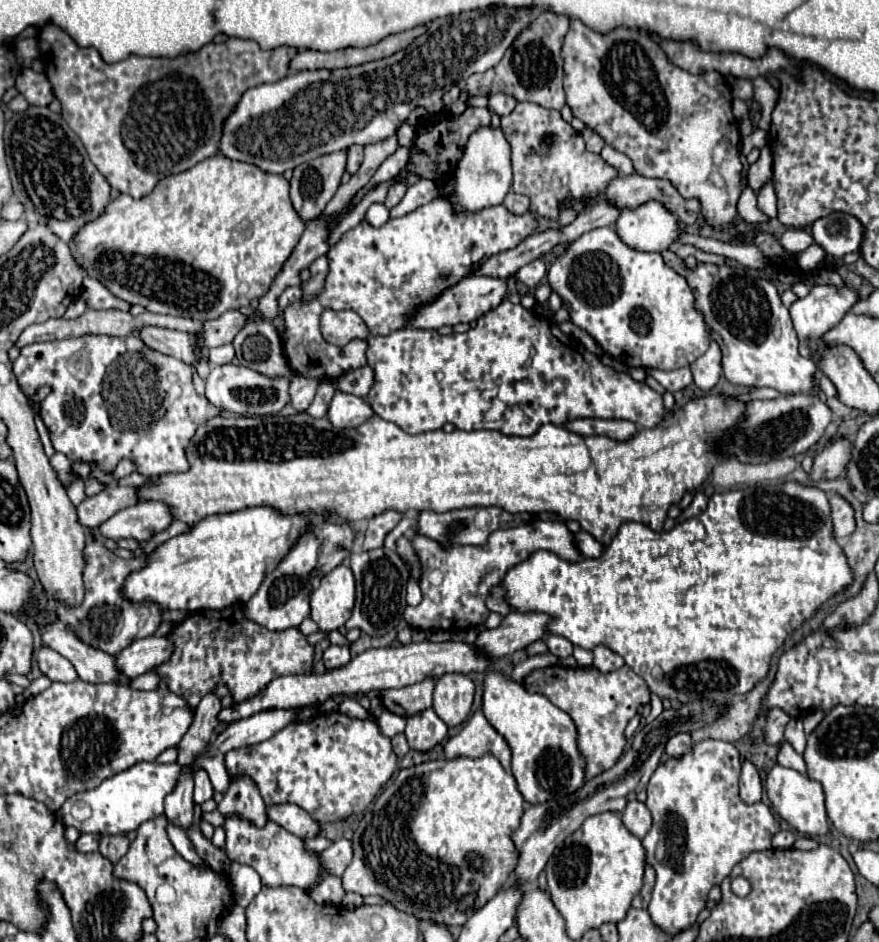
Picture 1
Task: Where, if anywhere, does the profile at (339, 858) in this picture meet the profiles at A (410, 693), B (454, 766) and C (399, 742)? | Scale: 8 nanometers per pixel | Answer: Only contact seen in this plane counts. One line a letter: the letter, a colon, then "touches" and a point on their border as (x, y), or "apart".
A: apart
B: touches (352, 856)
C: apart

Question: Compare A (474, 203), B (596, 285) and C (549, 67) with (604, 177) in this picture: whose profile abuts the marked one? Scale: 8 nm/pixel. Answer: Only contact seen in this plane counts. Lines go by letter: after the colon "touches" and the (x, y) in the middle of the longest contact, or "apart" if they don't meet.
A: touches (510, 156)
B: apart
C: touches (539, 105)

